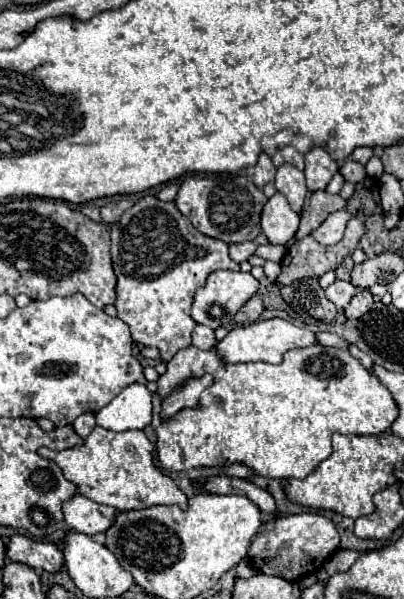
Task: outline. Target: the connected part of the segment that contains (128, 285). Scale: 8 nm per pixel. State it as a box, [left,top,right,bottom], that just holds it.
[110,195,238,363]

